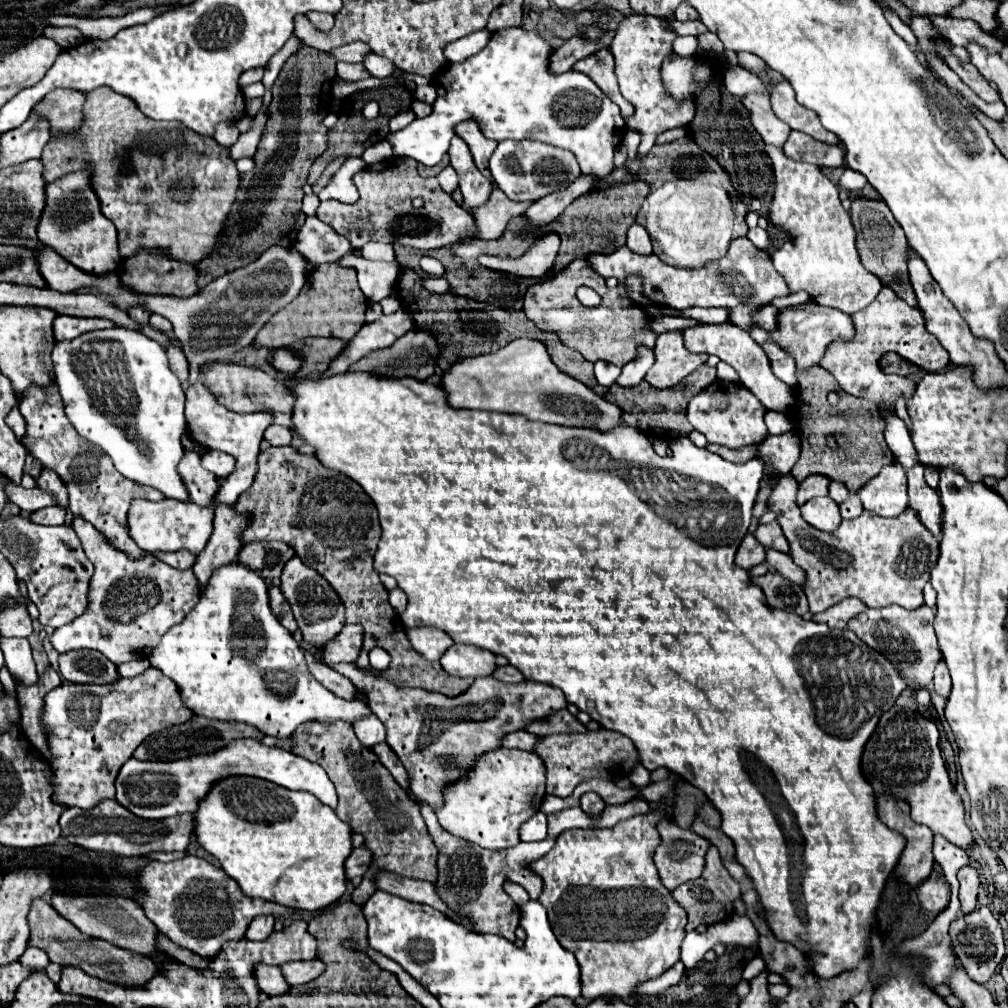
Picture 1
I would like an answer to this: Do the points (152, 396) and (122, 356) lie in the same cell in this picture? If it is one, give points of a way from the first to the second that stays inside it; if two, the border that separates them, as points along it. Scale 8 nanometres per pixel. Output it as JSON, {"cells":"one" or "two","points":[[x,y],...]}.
{"cells":"one","points":[[137,377]]}

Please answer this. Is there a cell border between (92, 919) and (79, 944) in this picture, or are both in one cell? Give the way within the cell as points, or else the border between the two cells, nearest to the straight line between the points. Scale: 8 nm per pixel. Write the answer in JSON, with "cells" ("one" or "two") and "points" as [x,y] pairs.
{"cells":"two","points":[[49,898],[52,908],[55,908],[60,916],[71,922],[82,934],[105,940],[137,955],[158,960]]}

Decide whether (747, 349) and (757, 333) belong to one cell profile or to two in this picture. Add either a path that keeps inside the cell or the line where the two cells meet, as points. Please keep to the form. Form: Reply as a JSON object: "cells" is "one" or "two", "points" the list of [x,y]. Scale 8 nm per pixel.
{"cells":"two","points":[[749,331],[753,340],[765,351],[773,374],[787,384],[787,386],[796,390]]}

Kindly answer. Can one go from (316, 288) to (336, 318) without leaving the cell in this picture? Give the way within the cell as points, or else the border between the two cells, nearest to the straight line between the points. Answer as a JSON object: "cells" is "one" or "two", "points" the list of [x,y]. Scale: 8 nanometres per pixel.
{"cells":"one","points":[[325,303]]}

